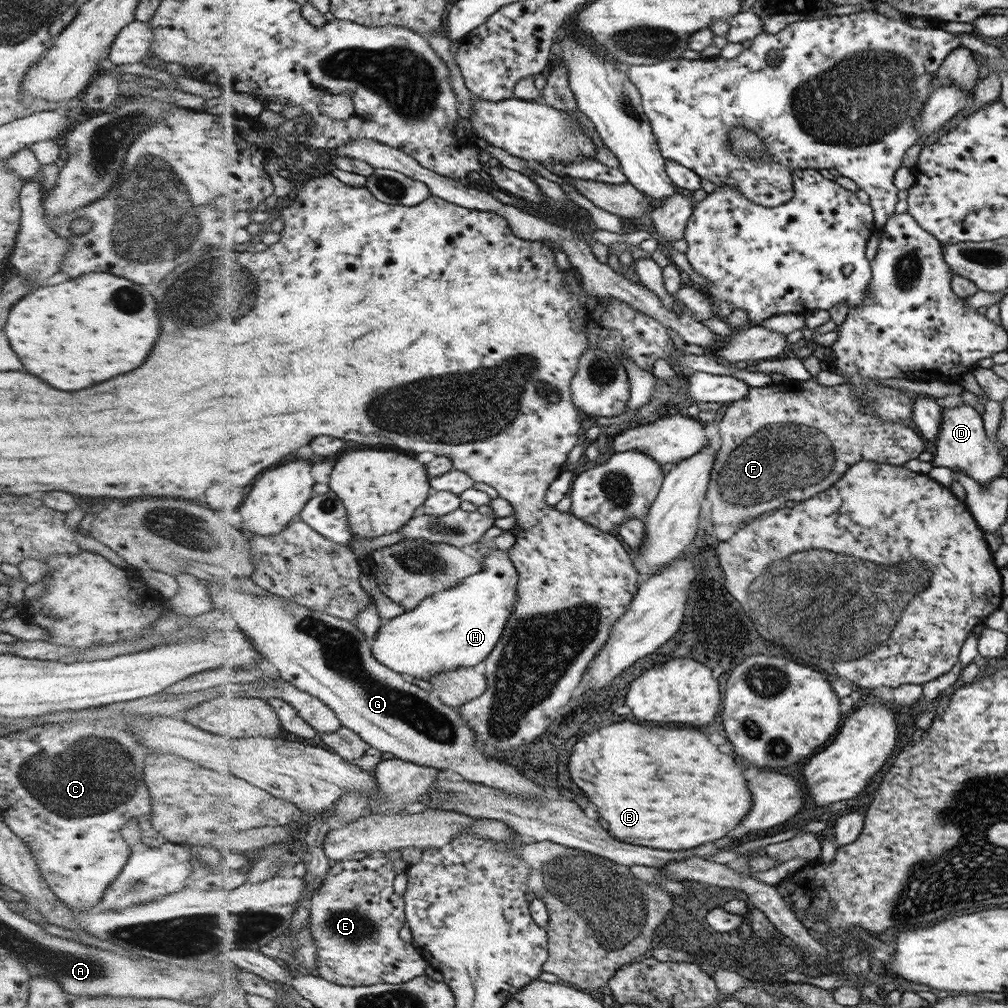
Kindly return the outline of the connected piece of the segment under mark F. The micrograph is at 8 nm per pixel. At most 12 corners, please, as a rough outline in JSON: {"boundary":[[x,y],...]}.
{"boundary":[[848,384],[750,388],[718,423],[712,524],[924,452]]}

